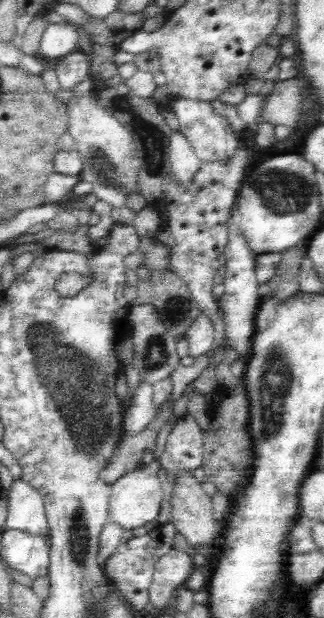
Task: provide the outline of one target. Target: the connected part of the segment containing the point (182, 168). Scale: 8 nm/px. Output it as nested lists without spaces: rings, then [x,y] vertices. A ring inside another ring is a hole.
[[[180,130],[170,132],[168,145],[170,169],[174,170],[176,180],[184,189],[190,185],[189,179],[192,179],[193,173],[200,167],[200,159],[188,138]]]

